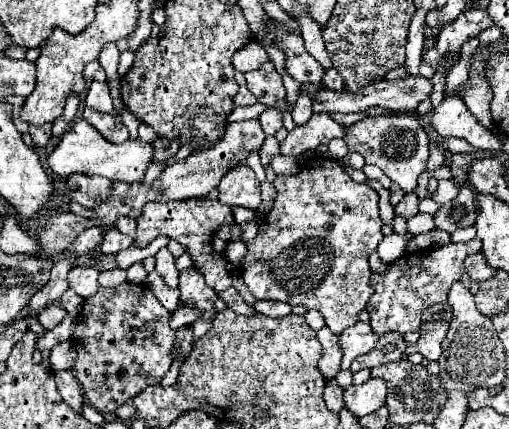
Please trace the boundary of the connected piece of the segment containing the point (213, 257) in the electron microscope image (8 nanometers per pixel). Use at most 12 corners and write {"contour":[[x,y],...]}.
{"contour":[[210,198],[150,202],[134,244],[166,234],[206,284],[232,286],[232,206]]}

